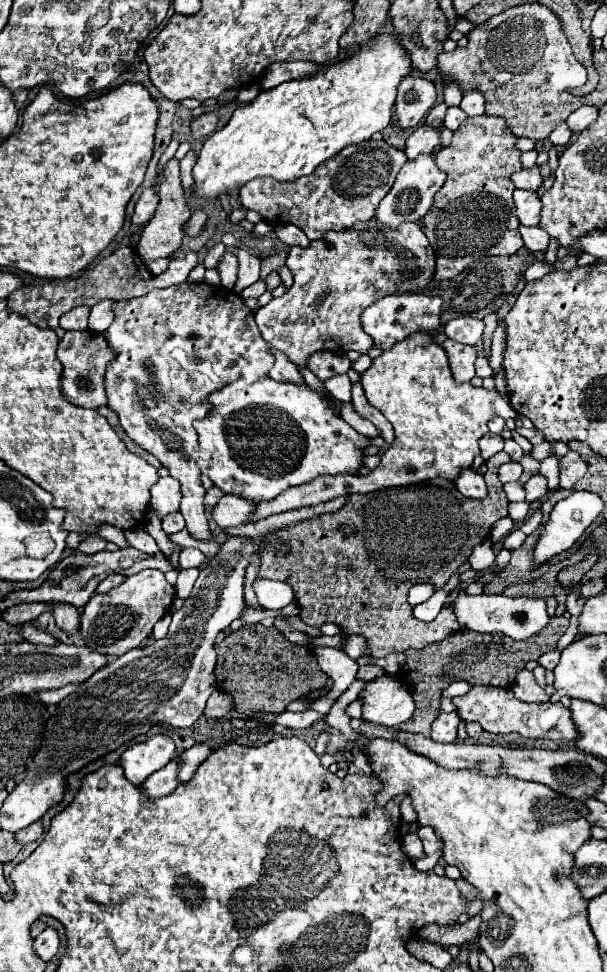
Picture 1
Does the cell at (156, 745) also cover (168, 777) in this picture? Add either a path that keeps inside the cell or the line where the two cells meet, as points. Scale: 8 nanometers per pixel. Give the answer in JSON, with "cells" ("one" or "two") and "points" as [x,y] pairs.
{"cells":"two","points":[[141,786],[142,783],[146,782],[147,778],[150,778],[150,775],[153,775],[158,769],[165,767],[172,760],[175,752],[177,752]]}

